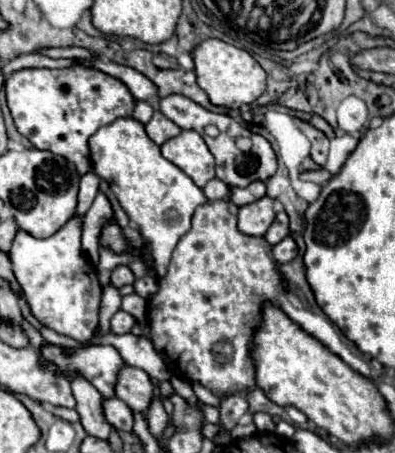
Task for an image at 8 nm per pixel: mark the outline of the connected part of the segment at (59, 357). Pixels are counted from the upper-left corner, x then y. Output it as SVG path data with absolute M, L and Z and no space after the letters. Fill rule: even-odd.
M45 344L39 350L39 362L41 362L43 368L55 366L55 372L65 376L67 380L73 380L73 378L77 378L77 374L81 374L105 398L115 396L113 386L115 386L115 380L117 380L117 372L123 366L123 358L119 356L119 352L113 346L107 346L107 344L91 344L91 346L85 346L85 348L63 348L63 346L55 346L55 344Z

